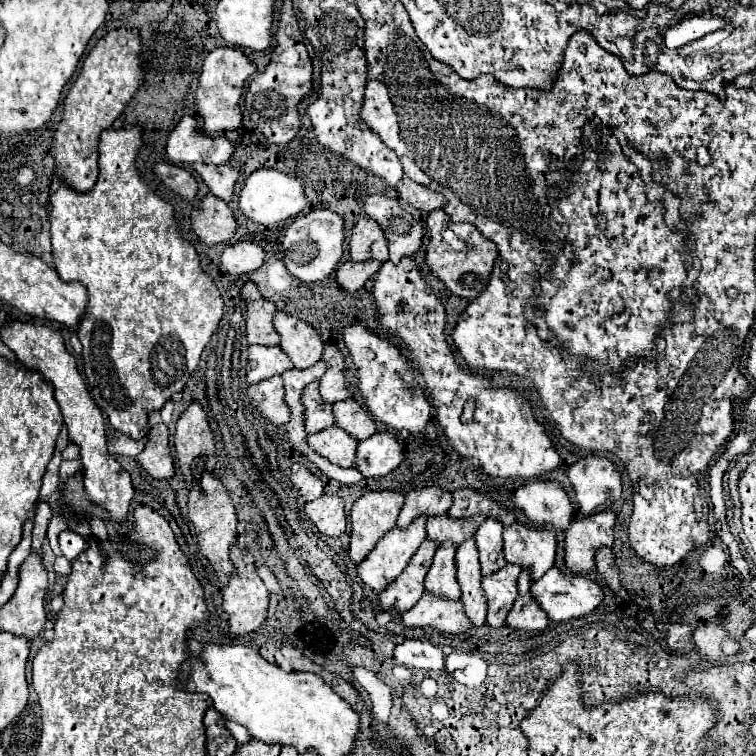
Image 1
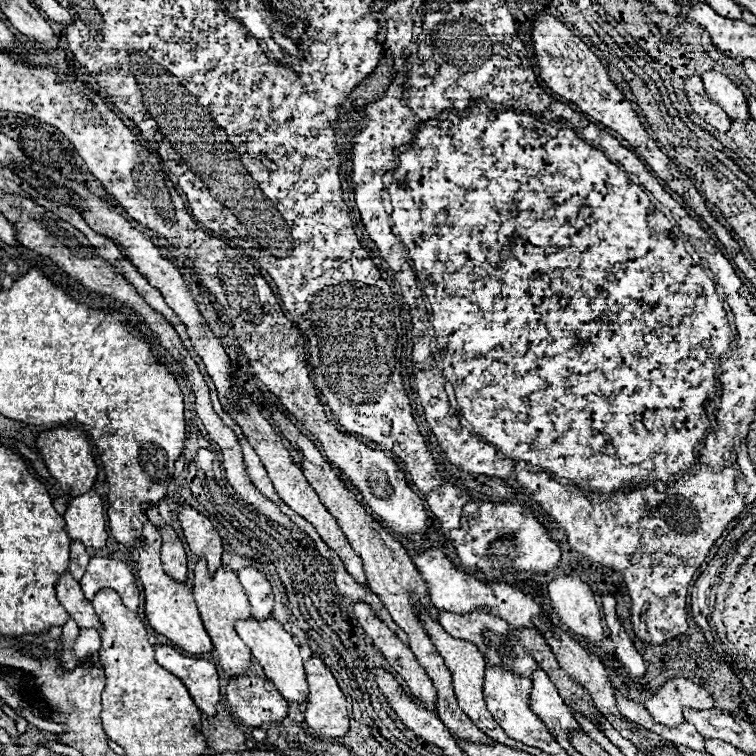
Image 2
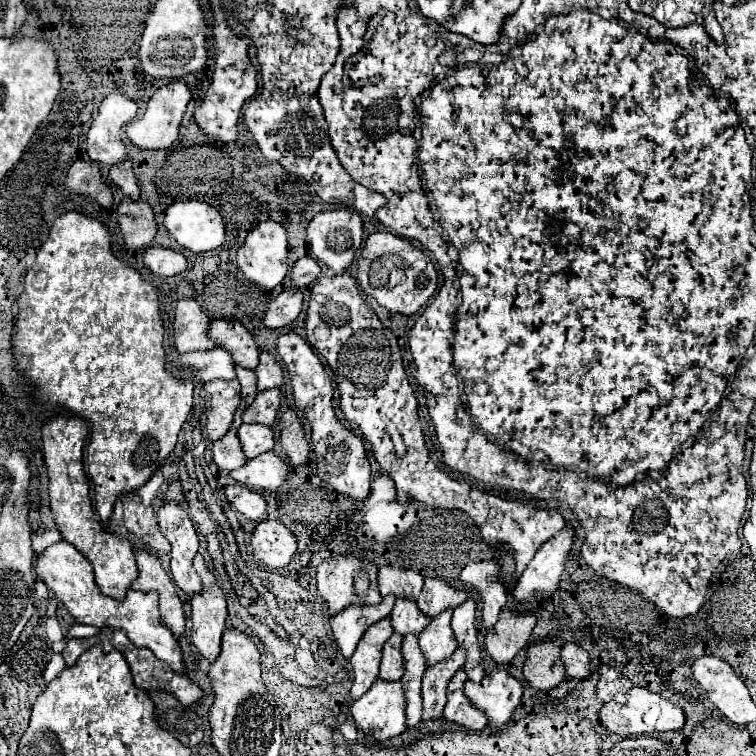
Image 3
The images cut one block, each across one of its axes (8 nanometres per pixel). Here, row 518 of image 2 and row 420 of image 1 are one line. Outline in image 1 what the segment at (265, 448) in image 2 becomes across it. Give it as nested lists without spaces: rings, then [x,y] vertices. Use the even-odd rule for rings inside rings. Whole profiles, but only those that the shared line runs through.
[[[316,380],[304,388],[302,402],[306,406],[306,430],[308,430],[308,434],[322,432],[334,424],[332,406],[322,402],[322,398],[318,394],[318,382]]]

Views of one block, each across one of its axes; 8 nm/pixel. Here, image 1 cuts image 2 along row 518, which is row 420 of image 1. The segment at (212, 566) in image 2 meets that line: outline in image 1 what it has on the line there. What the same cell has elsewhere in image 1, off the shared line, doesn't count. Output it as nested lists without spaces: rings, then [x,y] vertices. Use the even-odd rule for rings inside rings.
[[[192,402],[176,422],[174,448],[176,448],[176,458],[180,462],[182,474],[188,482],[196,480],[204,466],[212,470],[216,462],[214,434],[210,430],[208,414],[198,402]]]

